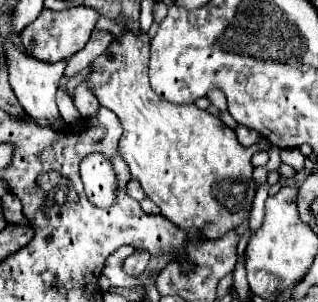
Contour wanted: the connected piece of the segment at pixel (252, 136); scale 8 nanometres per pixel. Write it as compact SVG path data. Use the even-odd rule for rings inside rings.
M238 125L236 127L236 135L238 135L238 141L244 145L244 147L250 147L250 145L256 145L260 141L260 133L250 129L250 127L244 127L244 125Z

